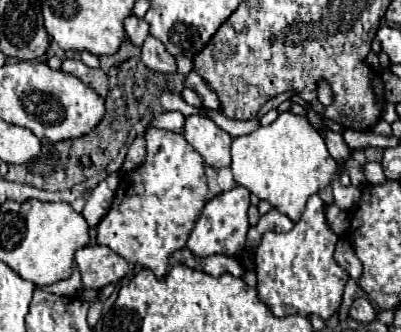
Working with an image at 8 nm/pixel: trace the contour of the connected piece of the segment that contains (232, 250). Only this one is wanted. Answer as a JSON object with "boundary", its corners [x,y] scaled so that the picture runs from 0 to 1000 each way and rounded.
{"boundary":[[[586,560],[571,578],[551,578],[531,602],[521,602],[501,639],[501,657],[491,663],[486,687],[476,693],[466,747],[486,771],[531,771],[531,765],[556,765],[556,771],[596,771],[606,759],[611,735],[611,705],[621,693],[621,663],[616,663],[616,633],[621,633],[621,572],[606,560]]]}

